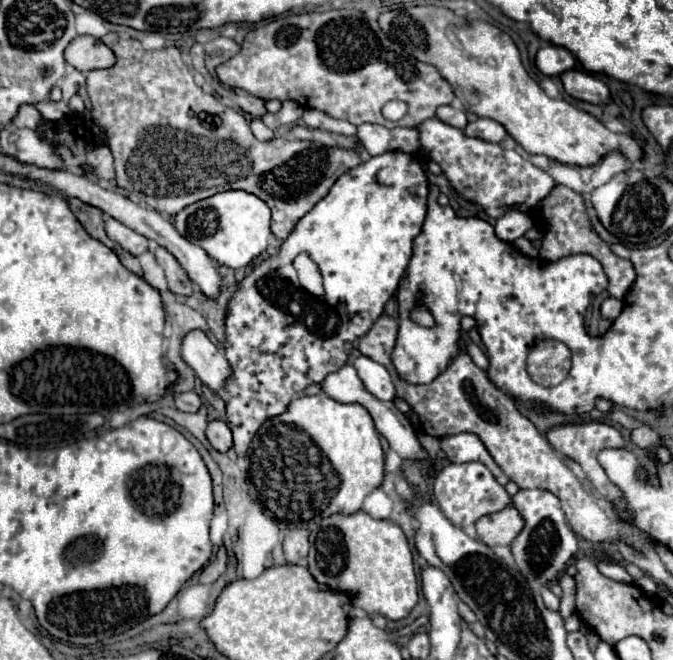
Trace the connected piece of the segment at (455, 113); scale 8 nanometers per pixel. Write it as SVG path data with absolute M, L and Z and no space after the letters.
M442 106L442 108L438 108L436 116L438 116L442 122L446 122L446 124L450 124L450 126L454 126L454 128L460 128L460 130L464 130L466 124L468 124L466 112L456 110L456 108L452 108L452 106Z

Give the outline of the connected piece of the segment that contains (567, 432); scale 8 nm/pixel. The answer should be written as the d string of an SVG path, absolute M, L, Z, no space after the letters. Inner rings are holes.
M604 422L564 424L564 426L554 426L554 428L550 428L550 430L546 432L546 438L548 438L548 442L554 446L556 452L560 452L560 454L564 454L564 456L576 460L576 462L582 466L582 470L584 470L584 474L588 476L588 480L592 482L594 490L596 490L604 500L610 500L610 502L622 512L622 516L626 516L626 518L632 522L632 516L626 512L626 502L622 500L622 492L608 480L608 476L604 474L604 470L600 468L600 464L598 464L598 460L596 460L598 452L604 450L604 448L624 448L624 438L622 438L622 434L620 434L614 426L608 426L608 424L604 424Z

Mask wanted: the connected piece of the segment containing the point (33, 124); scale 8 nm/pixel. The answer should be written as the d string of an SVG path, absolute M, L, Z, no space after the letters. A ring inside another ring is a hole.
M22 106L18 110L18 120L14 120L16 128L38 128L44 122L44 116L34 106Z

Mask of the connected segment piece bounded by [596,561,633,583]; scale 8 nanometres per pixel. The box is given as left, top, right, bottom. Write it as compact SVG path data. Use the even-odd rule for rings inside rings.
M596 561L596 566L598 566L600 572L608 578L623 583L633 582L632 577L626 572L625 568L618 563Z

